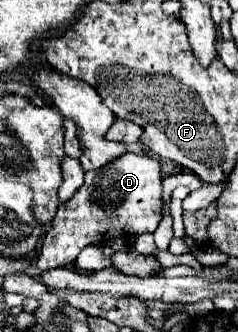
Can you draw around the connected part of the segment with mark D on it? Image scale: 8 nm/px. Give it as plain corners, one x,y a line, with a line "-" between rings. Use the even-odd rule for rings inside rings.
128,153
100,171
86,171
84,185
68,203
60,203
56,217
46,231
36,267
56,269
76,261
86,245
102,245
108,239
130,239
154,233
162,219
162,175
160,163
148,155

